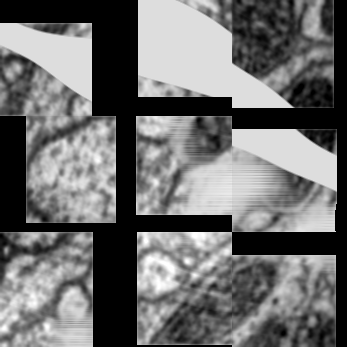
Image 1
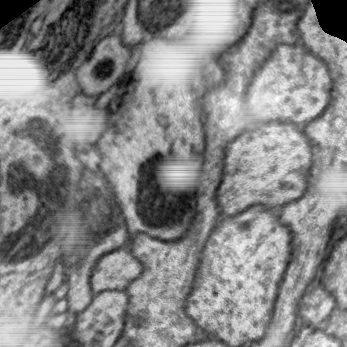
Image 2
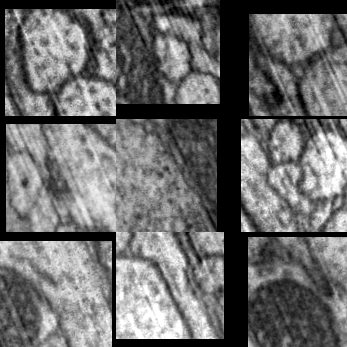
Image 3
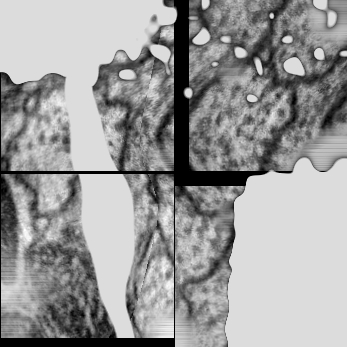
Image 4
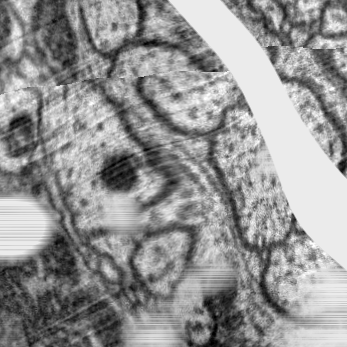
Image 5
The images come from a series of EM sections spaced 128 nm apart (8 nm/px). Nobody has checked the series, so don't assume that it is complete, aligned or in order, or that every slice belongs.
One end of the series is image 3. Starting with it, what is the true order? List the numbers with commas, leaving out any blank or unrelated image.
3, 2, 5, 1, 4

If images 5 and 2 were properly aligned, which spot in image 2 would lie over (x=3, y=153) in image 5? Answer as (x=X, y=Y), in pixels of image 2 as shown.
(x=88, y=66)

